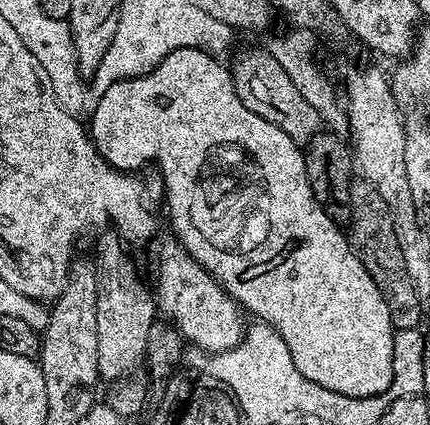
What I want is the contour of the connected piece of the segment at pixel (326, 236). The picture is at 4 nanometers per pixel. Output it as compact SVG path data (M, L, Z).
M178 49L169 55L156 69L140 77L126 77L97 103L97 111L93 111L89 122L89 136L97 151L114 169L120 171L139 171L142 165L155 161L159 173L163 176L163 189L167 192L167 213L171 216L171 229L174 240L183 246L183 250L217 282L232 299L237 302L252 318L258 319L264 325L271 325L285 339L289 347L289 355L293 355L293 363L305 379L313 383L321 383L321 387L329 387L329 391L337 391L341 395L354 397L368 397L383 393L385 387L393 379L393 339L396 329L391 326L389 307L385 307L385 299L381 299L381 291L377 291L377 283L365 271L361 259L355 254L348 234L343 233L340 226L317 203L311 190L311 181L307 178L307 158L304 150L281 127L261 119L249 107L245 107L243 100L237 95L235 81L231 77L230 68L222 65L218 56L206 53L200 49Z

